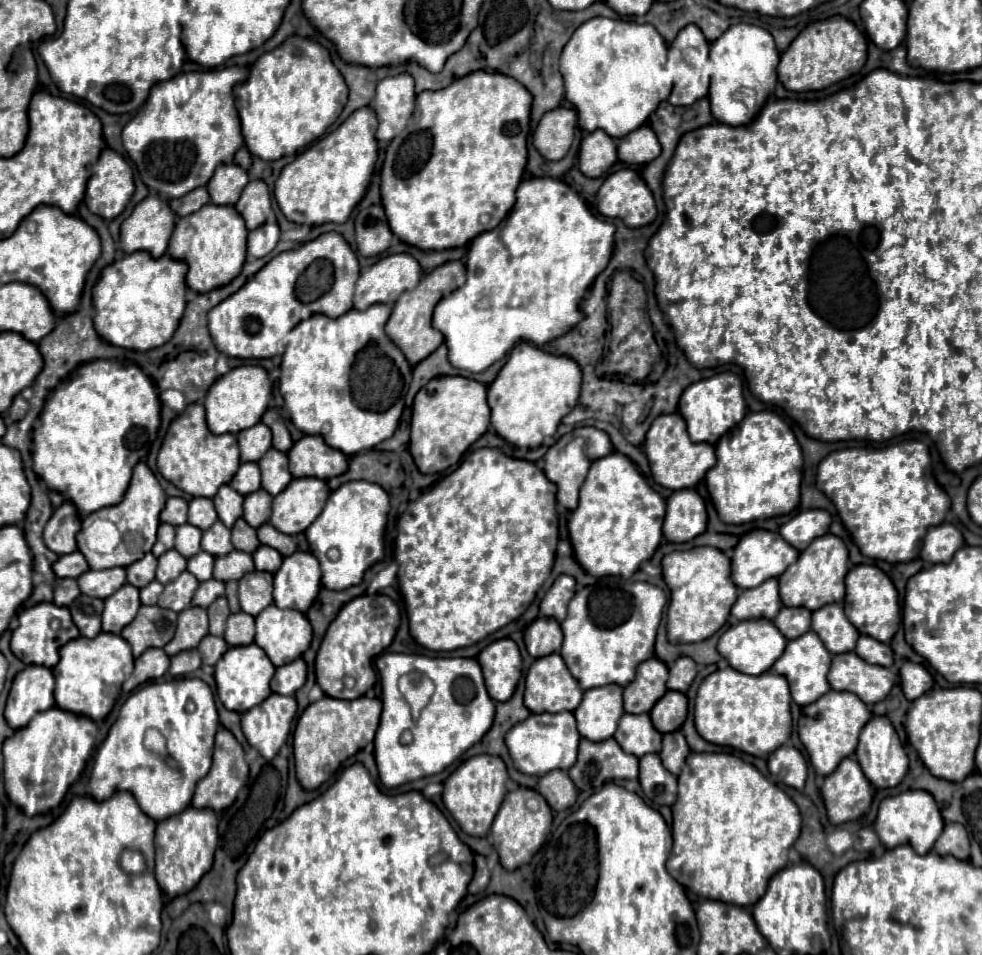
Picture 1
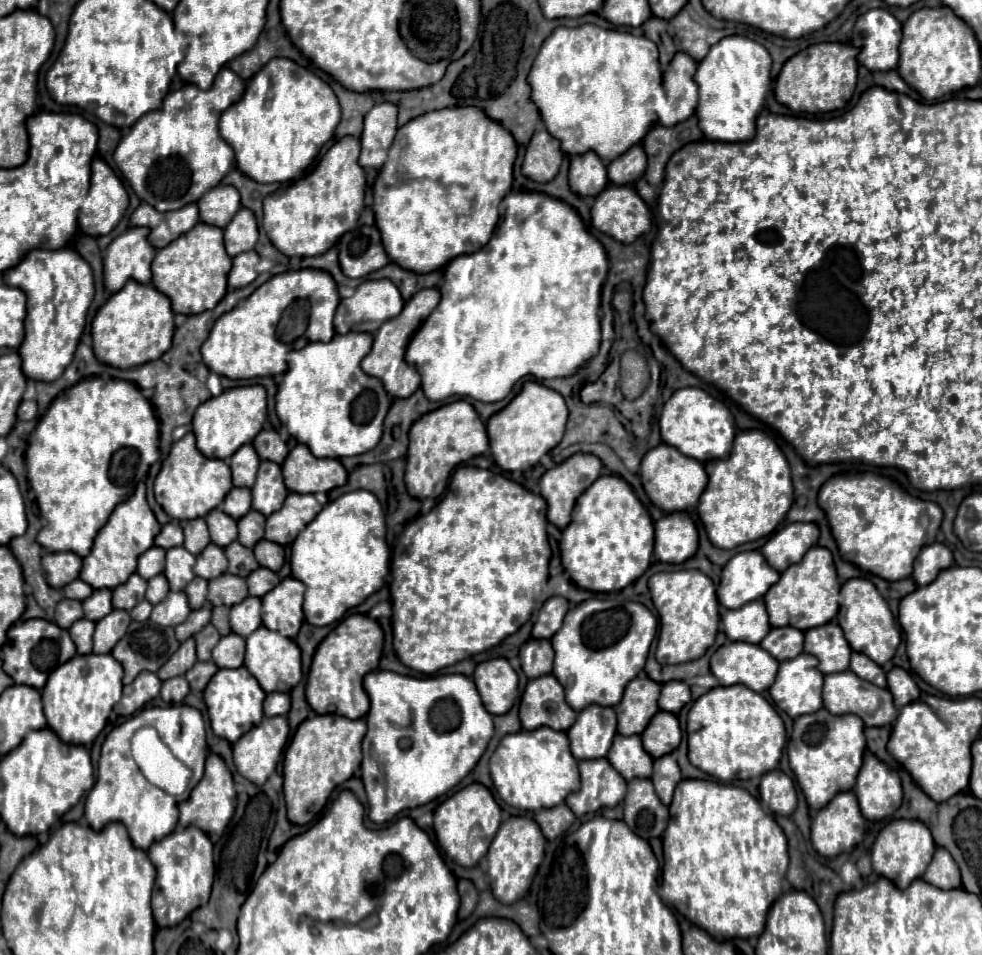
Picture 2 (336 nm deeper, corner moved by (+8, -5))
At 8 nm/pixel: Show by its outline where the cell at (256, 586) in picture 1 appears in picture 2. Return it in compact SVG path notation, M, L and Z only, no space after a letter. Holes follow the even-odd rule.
M247 597L245 601L231 607L231 631L249 637L257 627L261 627L261 599Z

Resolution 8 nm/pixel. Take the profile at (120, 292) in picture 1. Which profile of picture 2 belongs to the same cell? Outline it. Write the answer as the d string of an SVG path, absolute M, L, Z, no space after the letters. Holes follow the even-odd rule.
M131 279L97 311L91 323L93 353L101 363L117 369L131 369L155 361L171 347L175 331L173 317L175 313L165 295L161 295L153 285L143 285Z

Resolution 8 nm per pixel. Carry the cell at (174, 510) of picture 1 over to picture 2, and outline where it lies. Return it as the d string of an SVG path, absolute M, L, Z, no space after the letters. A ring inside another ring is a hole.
M171 521L167 525L163 525L161 533L157 535L155 539L155 545L161 547L161 549L169 549L169 547L179 547L183 545L183 529L181 529L181 523L177 521Z

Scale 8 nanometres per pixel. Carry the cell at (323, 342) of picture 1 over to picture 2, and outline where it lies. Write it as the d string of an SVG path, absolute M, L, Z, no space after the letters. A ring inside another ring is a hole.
M347 333L335 335L329 343L309 343L287 355L289 369L275 397L277 415L289 433L317 457L361 455L371 451L381 439L391 397L379 379L365 375L361 369L361 359L371 351L371 343L373 337L369 333Z

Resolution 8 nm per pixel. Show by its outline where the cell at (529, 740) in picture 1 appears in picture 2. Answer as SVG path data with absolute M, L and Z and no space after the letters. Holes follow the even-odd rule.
M539 727L535 731L519 731L505 735L491 755L491 779L499 797L521 811L539 811L557 807L579 787L577 761L569 751L569 739L563 731Z

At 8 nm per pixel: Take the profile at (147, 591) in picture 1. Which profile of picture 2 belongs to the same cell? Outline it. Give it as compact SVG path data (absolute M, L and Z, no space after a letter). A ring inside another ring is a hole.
M141 601L141 603L137 603L137 607L133 607L129 611L129 615L131 615L133 621L145 621L151 615L151 607L153 605L149 601Z

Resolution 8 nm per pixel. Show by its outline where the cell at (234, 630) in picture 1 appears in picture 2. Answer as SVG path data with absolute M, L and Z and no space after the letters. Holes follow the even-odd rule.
M235 633L223 637L213 649L213 663L217 663L219 669L241 667L243 657L245 657L245 639Z

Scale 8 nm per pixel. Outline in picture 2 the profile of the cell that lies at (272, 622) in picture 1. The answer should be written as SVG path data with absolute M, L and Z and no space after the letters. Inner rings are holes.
M259 627L247 637L245 667L249 667L249 673L261 683L261 689L265 693L289 693L301 681L301 651L293 639L287 639L277 631L269 631L267 627Z

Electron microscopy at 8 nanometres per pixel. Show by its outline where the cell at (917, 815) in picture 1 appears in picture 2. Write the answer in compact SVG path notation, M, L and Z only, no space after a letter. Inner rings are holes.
M897 819L885 825L873 843L871 849L873 871L881 877L893 879L897 887L907 887L913 879L919 879L925 873L925 867L933 859L933 853L935 853L935 843L925 823L911 819Z

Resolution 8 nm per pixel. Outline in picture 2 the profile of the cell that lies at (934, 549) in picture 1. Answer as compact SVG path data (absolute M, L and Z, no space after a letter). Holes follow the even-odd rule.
M933 543L921 549L911 577L919 587L923 587L933 583L939 571L949 569L951 565L953 565L953 553L943 543Z

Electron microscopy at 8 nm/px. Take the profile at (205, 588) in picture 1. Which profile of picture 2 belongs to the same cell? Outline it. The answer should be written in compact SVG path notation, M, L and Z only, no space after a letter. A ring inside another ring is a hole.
M205 605L203 609L197 609L197 611L191 611L189 613L189 619L181 625L175 627L175 635L179 641L185 641L189 637L193 637L197 631L201 631L201 627L205 627L211 619L211 607Z

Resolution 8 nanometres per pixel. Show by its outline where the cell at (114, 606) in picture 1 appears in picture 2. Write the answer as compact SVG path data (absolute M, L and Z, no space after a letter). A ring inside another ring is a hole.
M113 609L107 617L97 621L95 635L93 635L93 653L97 653L97 655L111 653L111 649L117 645L117 641L125 635L129 623L131 623L129 613L119 611L119 609Z

